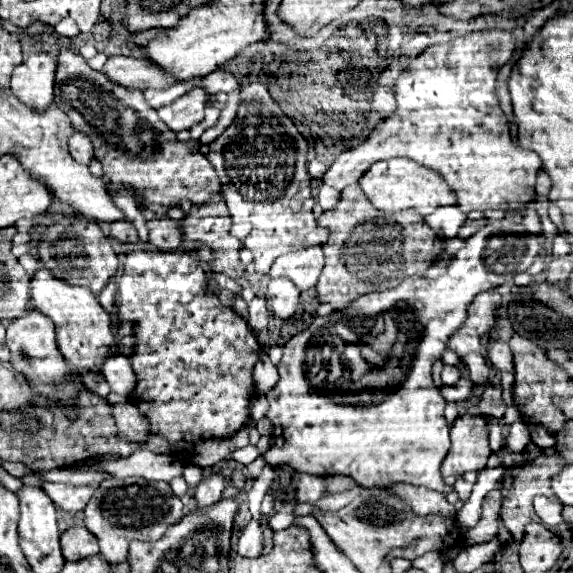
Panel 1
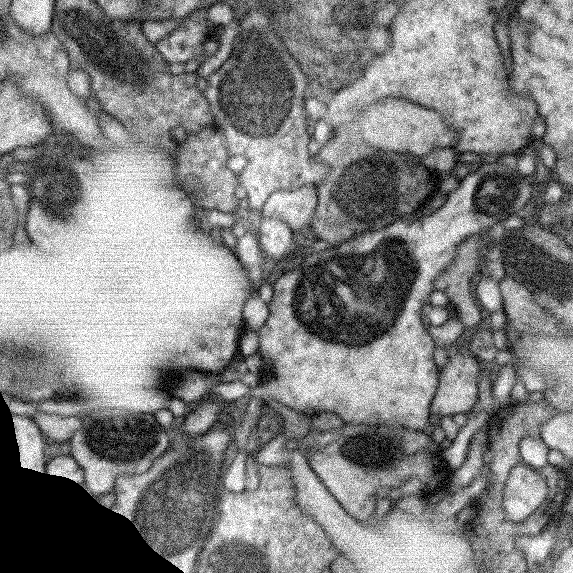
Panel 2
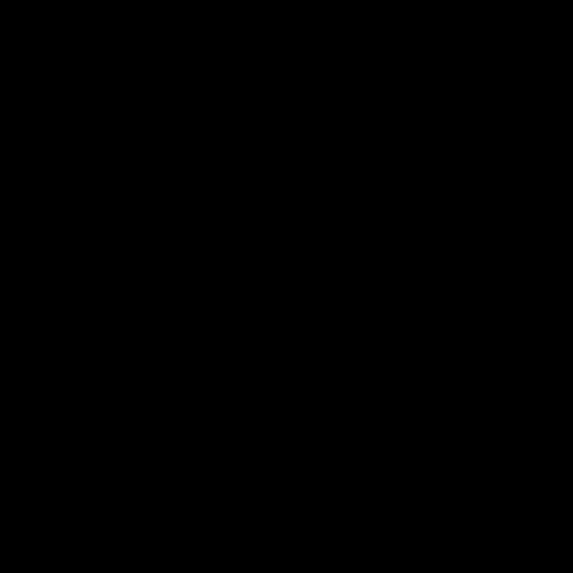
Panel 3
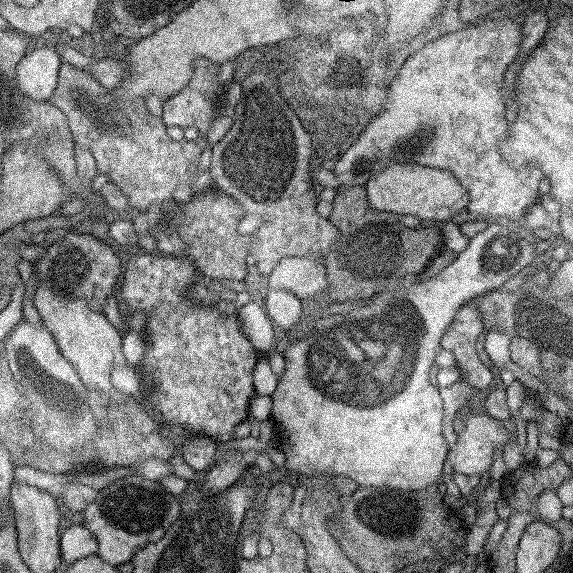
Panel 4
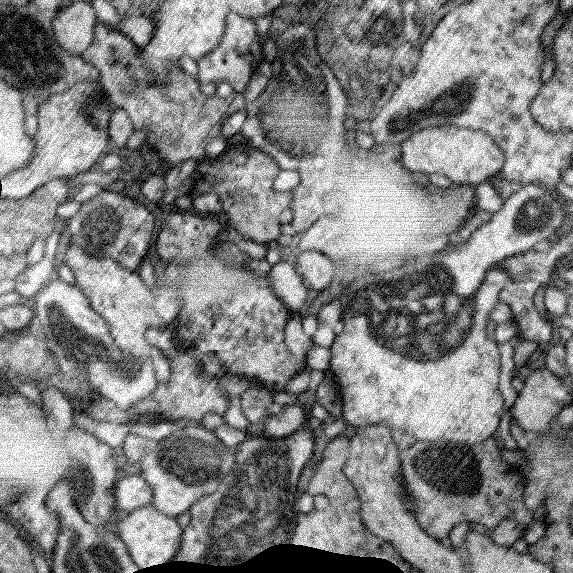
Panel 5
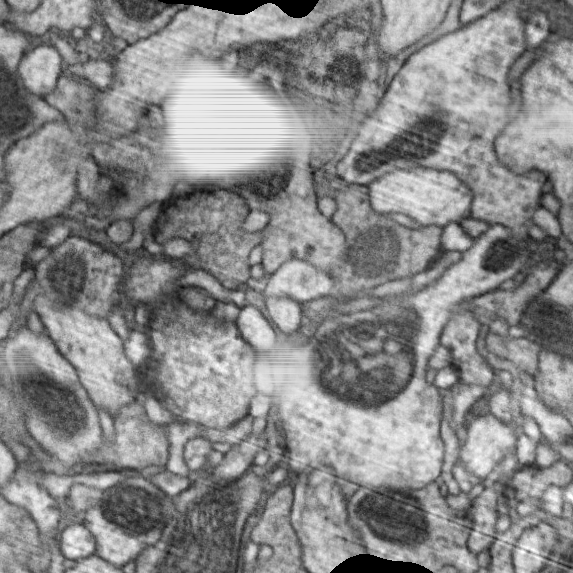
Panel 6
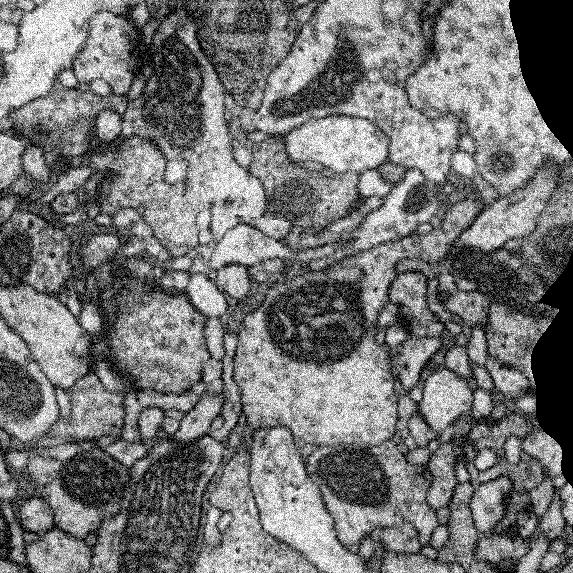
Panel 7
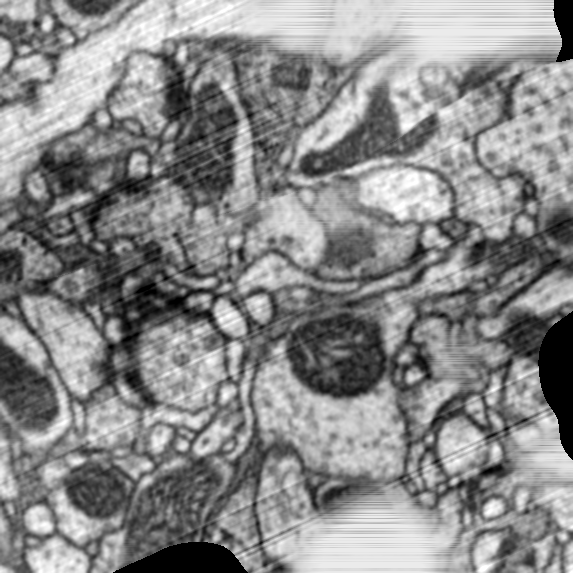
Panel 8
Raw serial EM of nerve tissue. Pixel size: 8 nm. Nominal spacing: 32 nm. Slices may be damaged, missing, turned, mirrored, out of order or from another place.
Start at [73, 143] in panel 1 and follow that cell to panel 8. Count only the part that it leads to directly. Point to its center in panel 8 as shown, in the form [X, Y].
[36, 188]

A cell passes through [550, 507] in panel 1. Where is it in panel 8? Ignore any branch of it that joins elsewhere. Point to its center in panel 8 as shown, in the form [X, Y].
[523, 496]

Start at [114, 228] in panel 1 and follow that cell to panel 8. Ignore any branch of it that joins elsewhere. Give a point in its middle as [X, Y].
[59, 226]

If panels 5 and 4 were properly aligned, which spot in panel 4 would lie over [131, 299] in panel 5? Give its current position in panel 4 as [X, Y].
[99, 343]

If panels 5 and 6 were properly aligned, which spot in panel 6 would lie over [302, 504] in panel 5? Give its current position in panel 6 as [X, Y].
[246, 552]

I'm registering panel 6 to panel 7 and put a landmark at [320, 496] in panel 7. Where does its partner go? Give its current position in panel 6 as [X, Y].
[361, 536]

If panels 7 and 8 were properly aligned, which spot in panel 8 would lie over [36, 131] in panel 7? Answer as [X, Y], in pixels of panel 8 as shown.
[66, 164]

